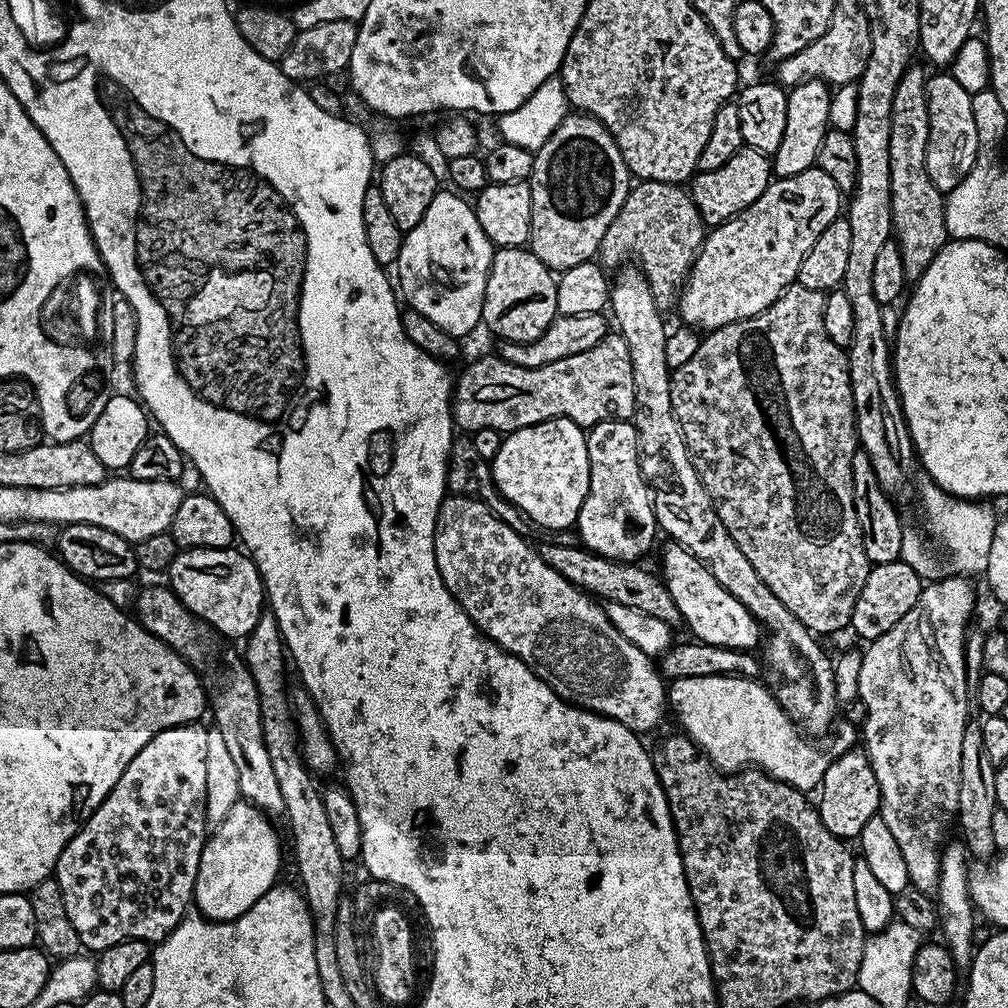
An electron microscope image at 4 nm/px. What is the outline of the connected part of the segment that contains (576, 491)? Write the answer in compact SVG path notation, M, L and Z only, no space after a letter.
M559 416L553 420L538 422L534 426L520 428L517 432L507 433L507 435L505 435L501 440L504 441L497 446L496 453L491 453L490 456L492 477L496 483L496 489L498 489L501 494L504 495L505 498L508 499L516 509L518 509L518 511L520 511L521 514L528 517L529 521L531 521L535 527L537 524L540 528L549 528L549 533L552 534L571 529L578 518L578 510L582 510L582 502L586 498L588 487L590 486L590 458L588 457L588 437L585 429L581 428L580 425L575 424L572 420L567 420L564 416Z

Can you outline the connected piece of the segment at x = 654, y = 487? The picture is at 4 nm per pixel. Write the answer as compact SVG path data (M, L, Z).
M621 267L615 273L617 276L611 277L610 316L615 327L616 324L620 327L617 328L618 335L626 342L626 346L630 350L630 366L634 370L634 402L636 403L634 423L640 443L640 469L644 475L644 481L648 484L648 491L652 494L652 509L656 515L659 531L663 535L665 532L669 541L682 545L690 554L694 554L694 558L703 562L706 570L710 570L710 574L714 574L714 578L718 578L718 582L726 590L730 590L730 594L734 594L734 598L738 598L738 602L742 602L742 606L746 606L746 610L750 610L754 619L760 621L763 631L766 633L766 639L762 644L762 664L766 669L766 676L768 672L766 684L772 695L776 697L780 707L784 709L788 719L801 733L807 734L809 737L817 738L816 736L824 736L827 732L829 735L830 729L837 719L835 716L836 707L838 707L833 657L828 657L824 653L823 646L816 641L819 639L813 632L806 626L802 626L802 622L798 622L798 618L794 618L794 614L790 614L790 610L786 610L786 606L782 606L782 602L778 602L778 598L770 590L770 586L766 586L766 582L762 582L762 578L758 578L754 566L750 566L749 560L746 559L746 554L742 554L742 550L738 550L738 542L734 542L734 538L730 538L726 526L722 526L722 518L718 518L710 494L702 486L700 475L697 474L696 467L692 464L692 454L688 451L680 423L674 414L674 406L670 402L672 372L666 362L666 342L670 335L669 329L664 329L664 320L660 317L663 316L662 310L656 305L656 299L650 290L650 282L644 277L643 271L639 267L628 267Z

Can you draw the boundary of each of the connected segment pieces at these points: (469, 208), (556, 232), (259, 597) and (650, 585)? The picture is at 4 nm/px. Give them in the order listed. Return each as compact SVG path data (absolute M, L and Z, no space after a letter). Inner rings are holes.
M437 191L422 222L404 233L394 271L399 295L408 299L411 311L426 314L434 326L442 326L450 335L464 338L482 324L480 315L494 245L486 238L482 226L478 226L475 207L469 201L467 204L463 195L447 191Z
M573 111L564 117L564 121L550 134L550 138L540 148L535 149L532 157L532 175L527 181L532 191L532 217L528 244L531 252L559 274L570 266L593 259L599 253L600 243L610 230L610 222L622 210L630 187L630 173L614 138L594 117Z
M185 548L177 551L174 562L168 568L166 576L170 578L170 587L176 597L191 610L197 620L209 629L217 628L224 636L247 638L258 624L261 615L266 612L266 593L264 579L252 561L252 557L243 551L231 548Z
M555 542L539 545L541 558L562 578L566 578L573 586L586 592L592 598L608 604L630 606L630 610L642 610L642 614L650 614L650 618L660 618L662 622L673 626L681 623L678 606L674 606L674 598L670 598L663 579L646 569L639 563L623 560L610 560L588 551L583 546L562 546Z

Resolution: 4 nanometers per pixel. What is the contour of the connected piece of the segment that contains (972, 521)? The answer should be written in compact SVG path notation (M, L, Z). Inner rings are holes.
M924 482L921 486L920 508L924 511L924 520L928 523L933 538L948 551L953 573L976 578L976 575L979 577L986 572L990 546L993 545L998 521L998 515L988 504L991 503L951 496L949 492L931 482Z

